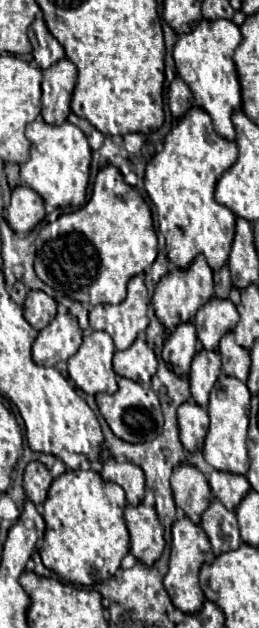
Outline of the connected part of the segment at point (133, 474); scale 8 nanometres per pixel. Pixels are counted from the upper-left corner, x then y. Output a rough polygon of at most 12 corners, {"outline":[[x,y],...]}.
{"outline":[[102,462],[100,476],[124,488],[126,500],[144,500],[144,472],[132,462]]}

